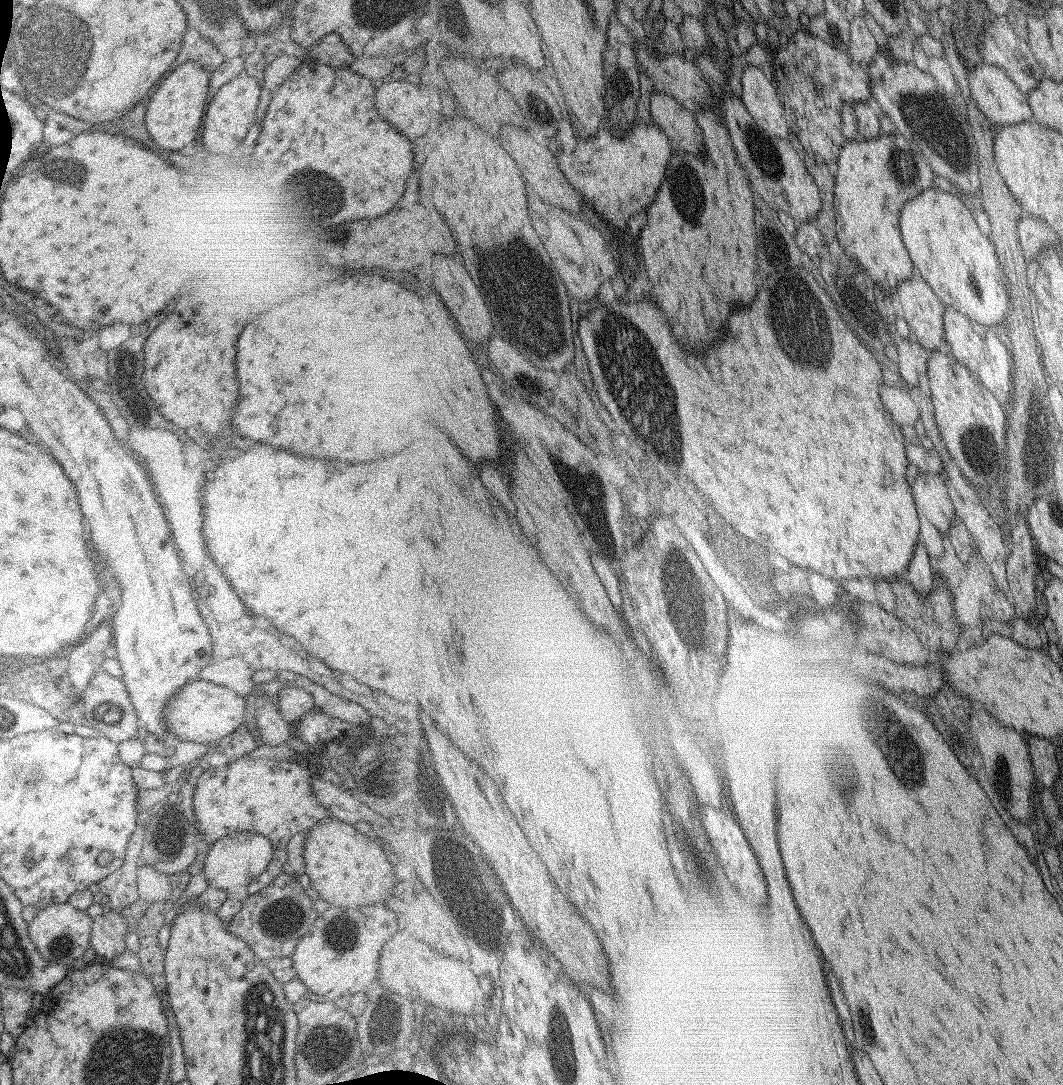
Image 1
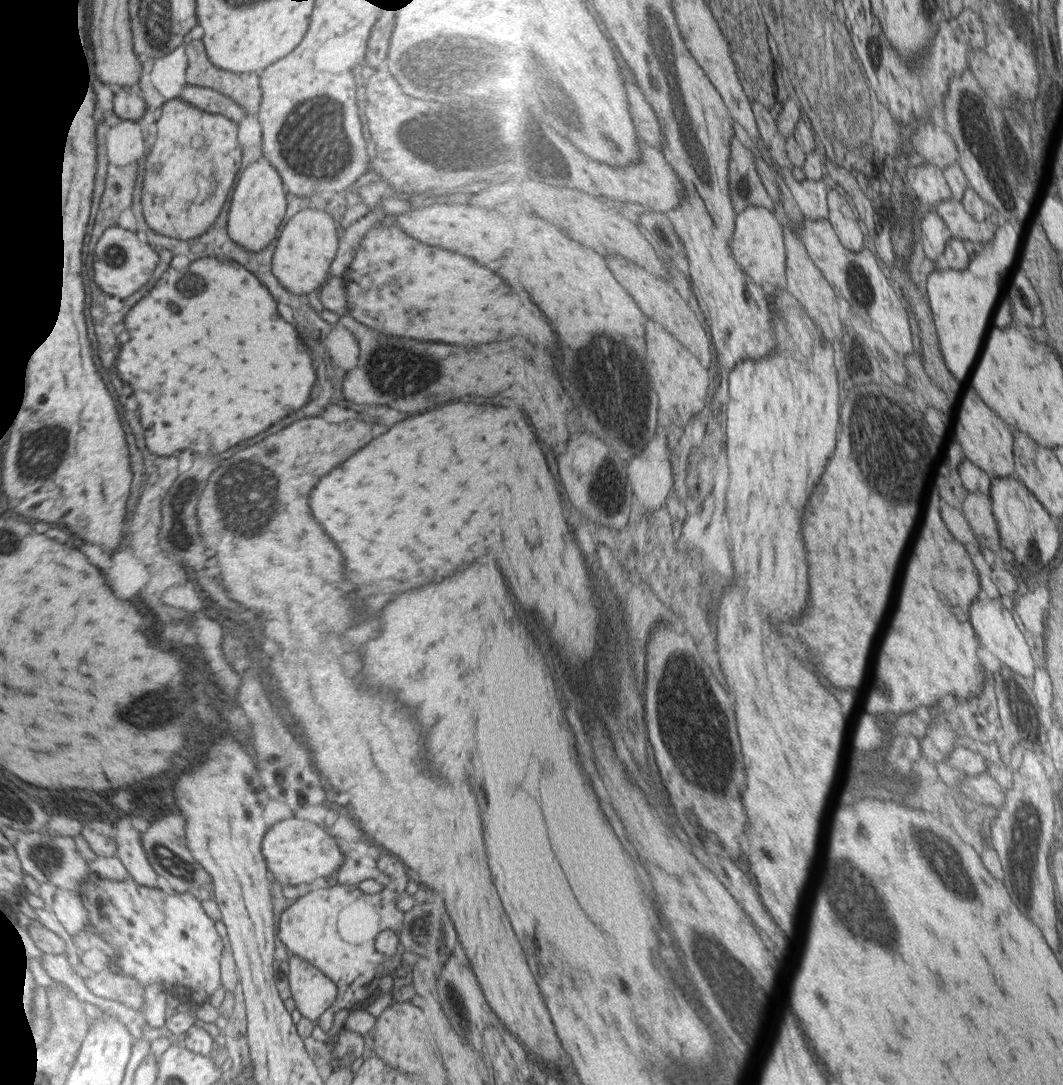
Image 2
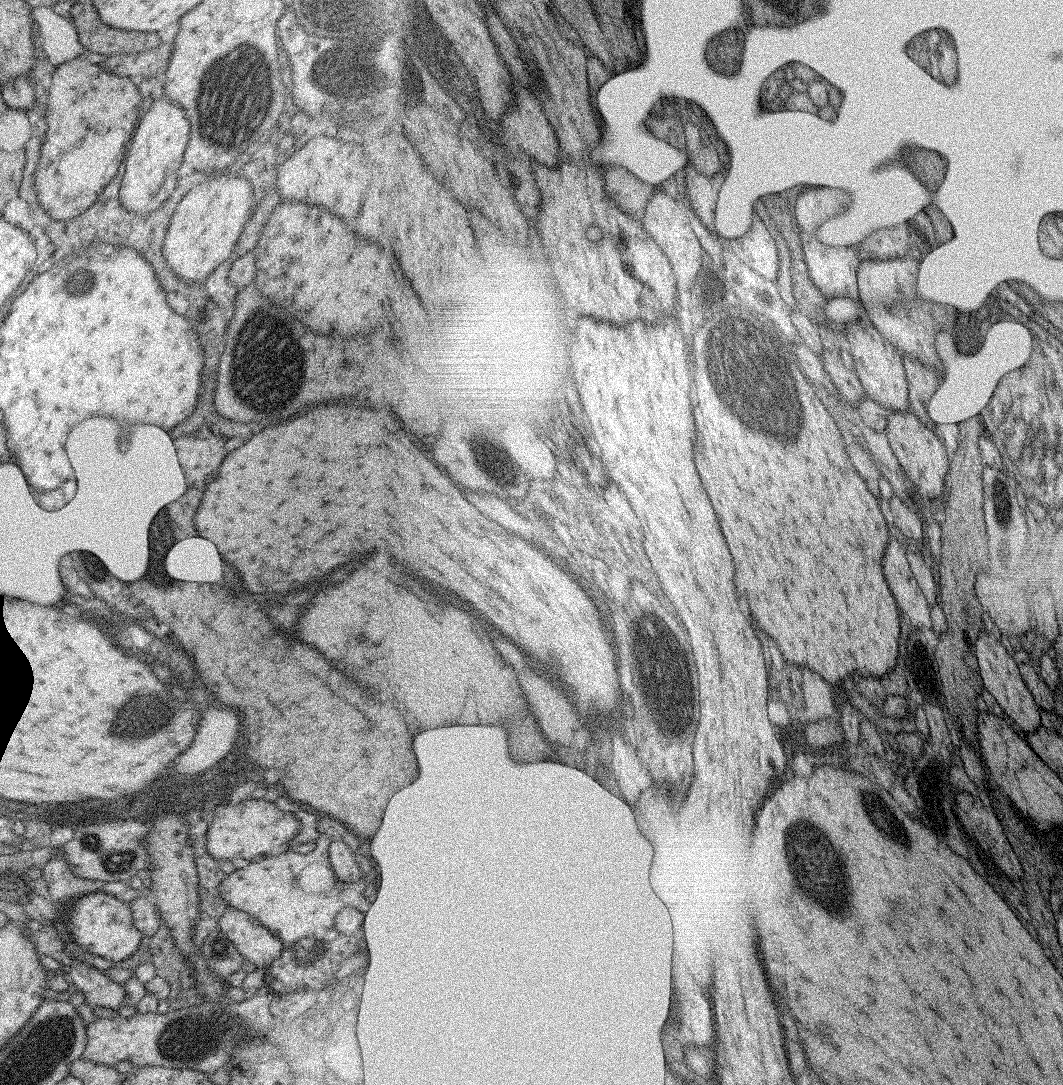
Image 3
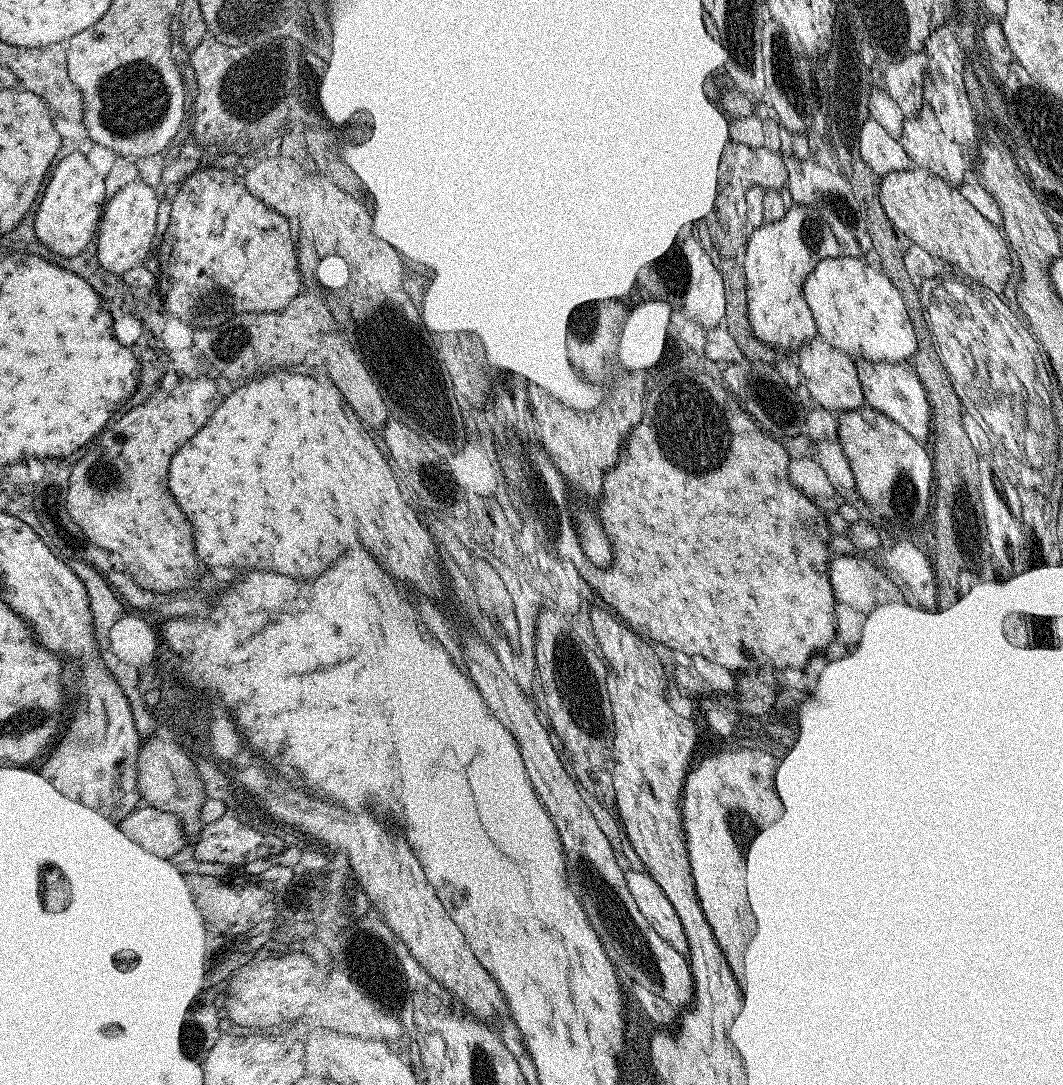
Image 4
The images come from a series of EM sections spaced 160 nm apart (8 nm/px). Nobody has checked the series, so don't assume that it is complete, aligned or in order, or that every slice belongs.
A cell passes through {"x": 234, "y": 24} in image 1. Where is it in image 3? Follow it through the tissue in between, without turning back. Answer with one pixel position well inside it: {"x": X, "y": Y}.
{"x": 93, "y": 35}

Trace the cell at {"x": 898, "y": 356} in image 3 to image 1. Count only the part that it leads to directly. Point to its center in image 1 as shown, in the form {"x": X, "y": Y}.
{"x": 924, "y": 310}

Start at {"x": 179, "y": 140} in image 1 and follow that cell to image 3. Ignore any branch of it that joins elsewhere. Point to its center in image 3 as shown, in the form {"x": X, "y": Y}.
{"x": 159, "y": 145}

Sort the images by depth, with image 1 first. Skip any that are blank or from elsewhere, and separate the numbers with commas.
1, 4, 2, 3

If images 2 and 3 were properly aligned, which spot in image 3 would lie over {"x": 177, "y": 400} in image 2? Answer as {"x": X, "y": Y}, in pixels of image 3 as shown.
{"x": 40, "y": 426}

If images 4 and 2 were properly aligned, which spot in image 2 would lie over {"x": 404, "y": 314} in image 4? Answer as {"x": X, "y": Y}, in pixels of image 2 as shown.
{"x": 629, "y": 356}

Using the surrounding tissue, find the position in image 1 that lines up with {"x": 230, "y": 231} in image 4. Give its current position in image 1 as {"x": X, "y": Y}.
{"x": 345, "y": 134}

